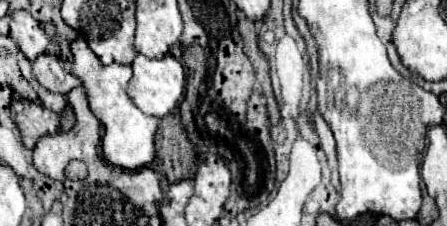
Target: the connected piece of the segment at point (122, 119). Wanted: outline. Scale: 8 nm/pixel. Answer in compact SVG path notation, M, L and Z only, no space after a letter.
M77 38L71 44L71 52L75 56L71 72L77 78L81 78L87 98L89 98L89 108L95 114L95 118L105 126L105 136L101 140L105 160L125 170L137 170L137 168L147 166L155 156L153 136L159 126L159 118L143 114L129 98L127 84L131 80L131 66L117 64L117 62L107 64L107 66L101 64L83 38Z

